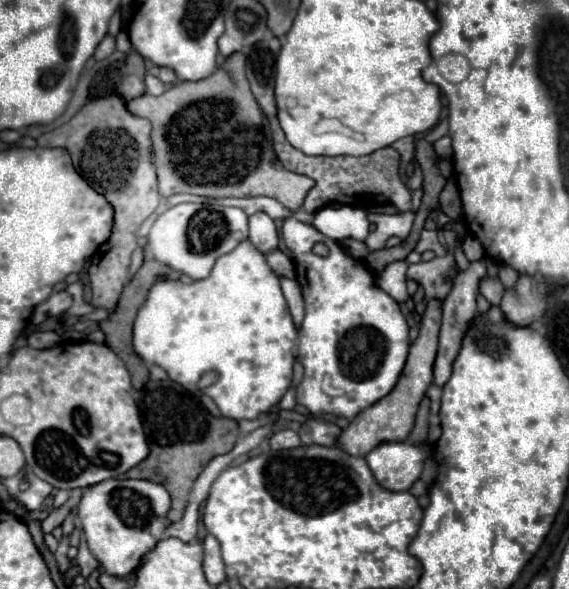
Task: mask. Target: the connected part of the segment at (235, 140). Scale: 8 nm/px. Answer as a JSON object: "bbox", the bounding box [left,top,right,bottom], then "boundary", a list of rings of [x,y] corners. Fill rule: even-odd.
{"bbox":[127,54,315,212],"boundary":[[[233,54],[227,66],[217,68],[209,78],[181,82],[161,96],[143,94],[127,102],[127,110],[153,124],[151,142],[161,196],[177,192],[207,198],[271,196],[295,212],[315,182],[309,176],[285,170],[277,156],[273,158],[265,116],[249,90],[247,78],[243,78],[245,56]],[[229,70],[243,72],[243,76],[237,74],[235,78]],[[235,90],[237,94],[233,94]]]}

